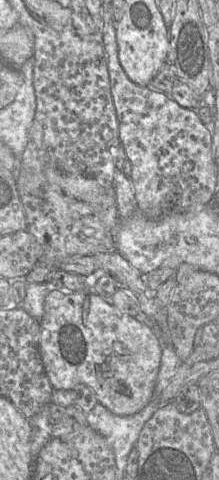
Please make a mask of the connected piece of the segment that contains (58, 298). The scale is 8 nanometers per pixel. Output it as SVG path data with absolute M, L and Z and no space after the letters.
M50 289L46 295L39 349L53 390L85 384L111 413L134 415L152 398L163 345L151 326L120 312L95 292Z

